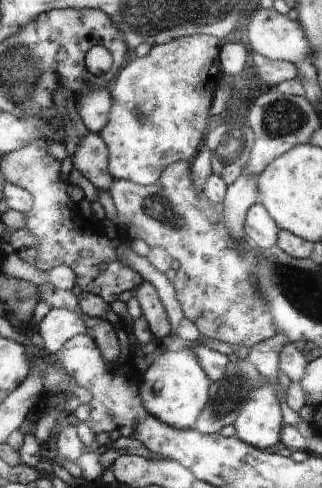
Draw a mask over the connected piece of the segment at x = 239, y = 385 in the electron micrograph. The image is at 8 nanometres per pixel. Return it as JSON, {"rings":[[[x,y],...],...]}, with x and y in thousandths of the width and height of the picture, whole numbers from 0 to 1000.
{"rings":[[[745,732],[733,742],[711,742],[699,770],[652,791],[649,828],[640,830],[630,848],[618,848],[618,865],[615,871],[606,873],[606,881],[643,891],[683,889],[686,877],[699,877],[699,873],[711,873],[711,869],[727,869],[736,850],[764,828],[780,799],[786,799],[792,791],[804,791],[811,783],[826,781],[798,754],[758,732]]]}

